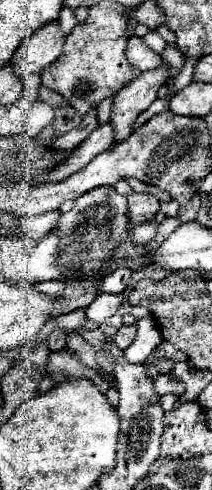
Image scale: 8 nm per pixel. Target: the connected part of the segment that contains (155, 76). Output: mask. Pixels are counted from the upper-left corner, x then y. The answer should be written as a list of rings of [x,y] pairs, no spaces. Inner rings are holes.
[[[167,61],[153,71],[143,71],[127,87],[115,95],[111,123],[115,127],[115,141],[125,141],[131,135],[131,125],[139,113],[143,113],[155,99],[161,85],[167,85],[171,77],[171,65]]]

